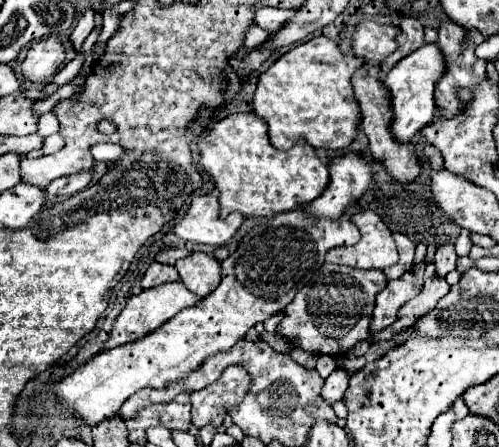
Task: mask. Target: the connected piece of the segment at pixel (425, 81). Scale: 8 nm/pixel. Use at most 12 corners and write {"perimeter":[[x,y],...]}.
{"perimeter":[[436,44],[402,58],[384,78],[400,144],[436,116],[444,74]]}

